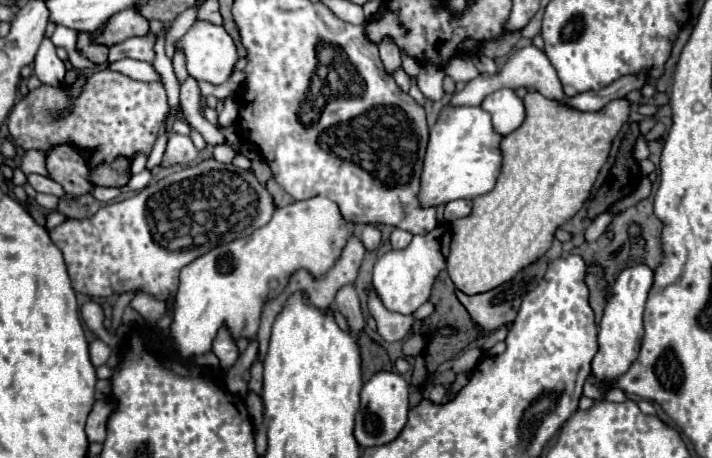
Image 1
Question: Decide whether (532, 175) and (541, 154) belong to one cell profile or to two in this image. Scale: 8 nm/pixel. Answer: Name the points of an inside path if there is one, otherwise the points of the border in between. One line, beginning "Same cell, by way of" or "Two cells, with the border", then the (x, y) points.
Same cell, by way of (528, 174)

